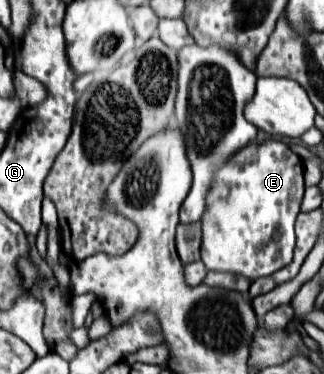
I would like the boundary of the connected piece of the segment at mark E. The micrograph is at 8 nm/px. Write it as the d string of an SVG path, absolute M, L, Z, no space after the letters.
M269 138L237 150L213 174L213 184L205 196L205 212L201 216L201 260L207 270L243 274L249 280L269 276L293 260L295 230L293 222L299 214L303 186L303 160L289 150L281 140Z

